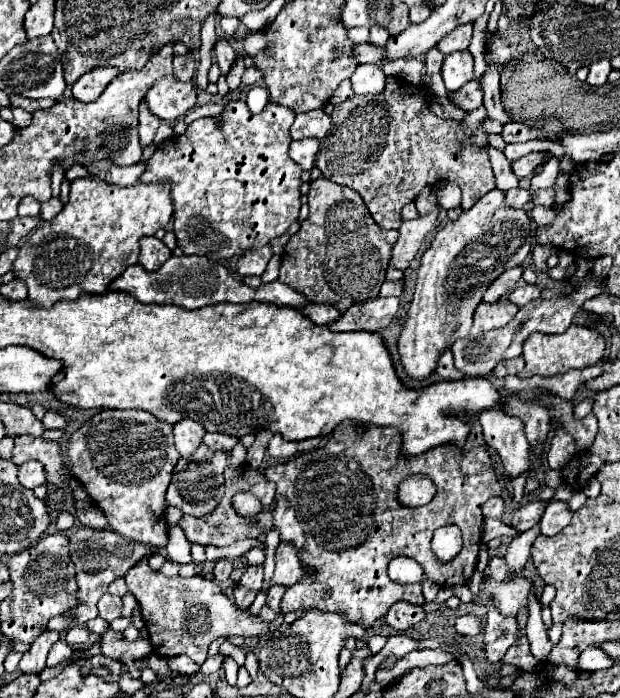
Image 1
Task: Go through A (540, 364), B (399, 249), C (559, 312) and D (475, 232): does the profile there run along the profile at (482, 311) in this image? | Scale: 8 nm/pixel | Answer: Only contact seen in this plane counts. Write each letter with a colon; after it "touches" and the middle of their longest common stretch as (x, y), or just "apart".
A: apart
B: apart
C: touches (497, 327)
D: touches (473, 316)

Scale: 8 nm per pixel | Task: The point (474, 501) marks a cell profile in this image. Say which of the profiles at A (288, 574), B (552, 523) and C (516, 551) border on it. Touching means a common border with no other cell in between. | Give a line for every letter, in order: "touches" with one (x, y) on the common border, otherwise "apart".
A: touches (300, 562)
B: apart
C: apart

